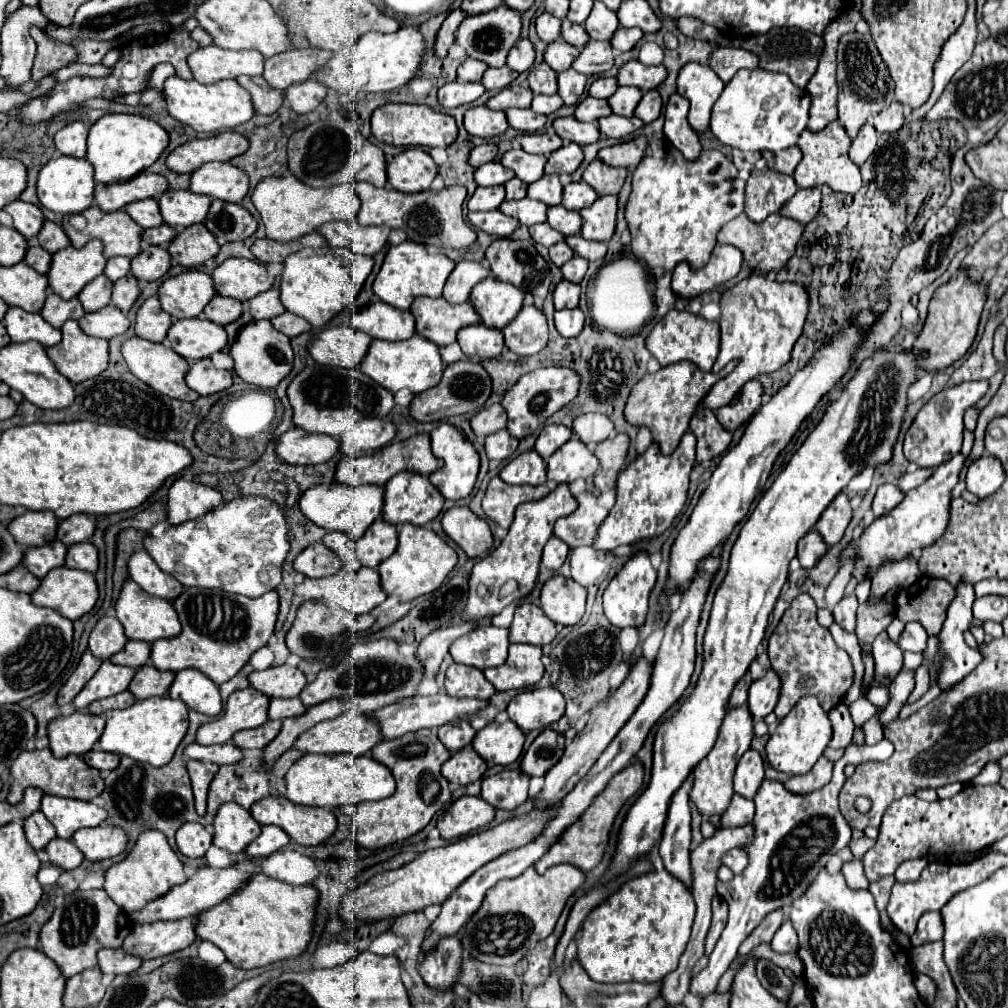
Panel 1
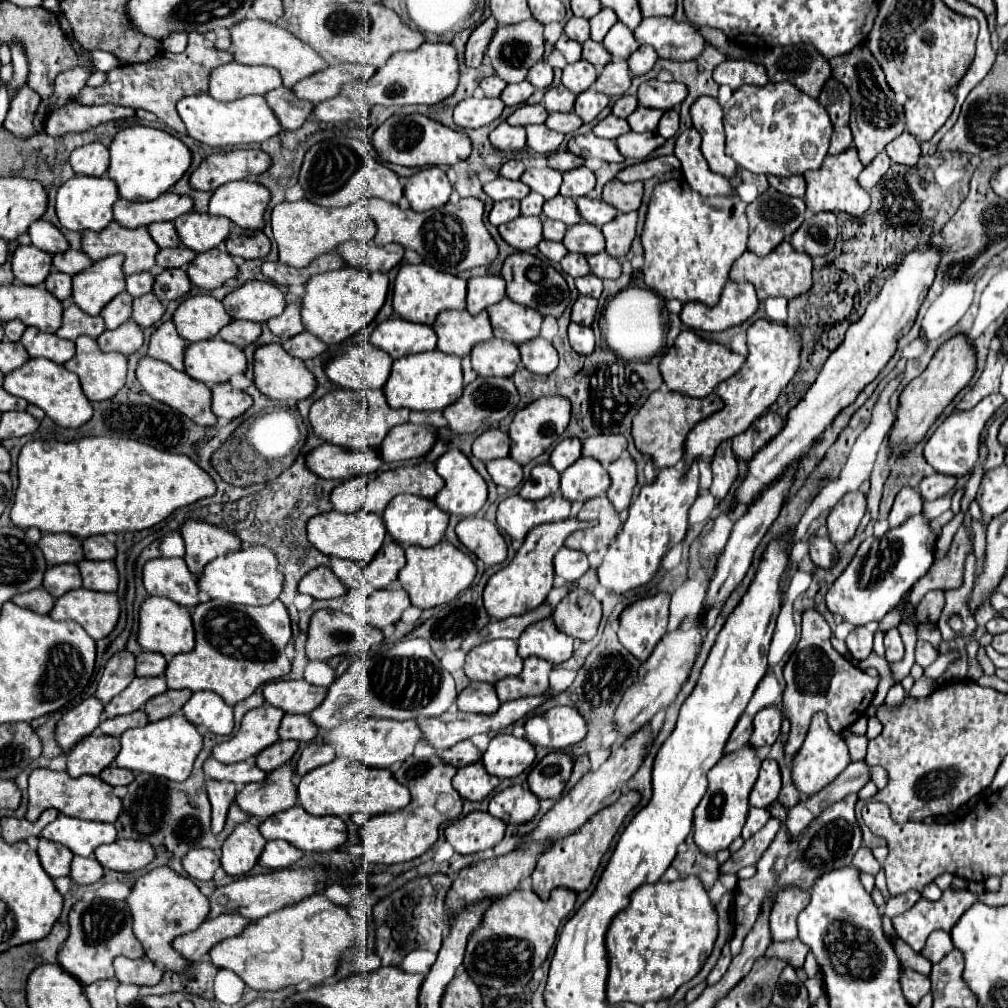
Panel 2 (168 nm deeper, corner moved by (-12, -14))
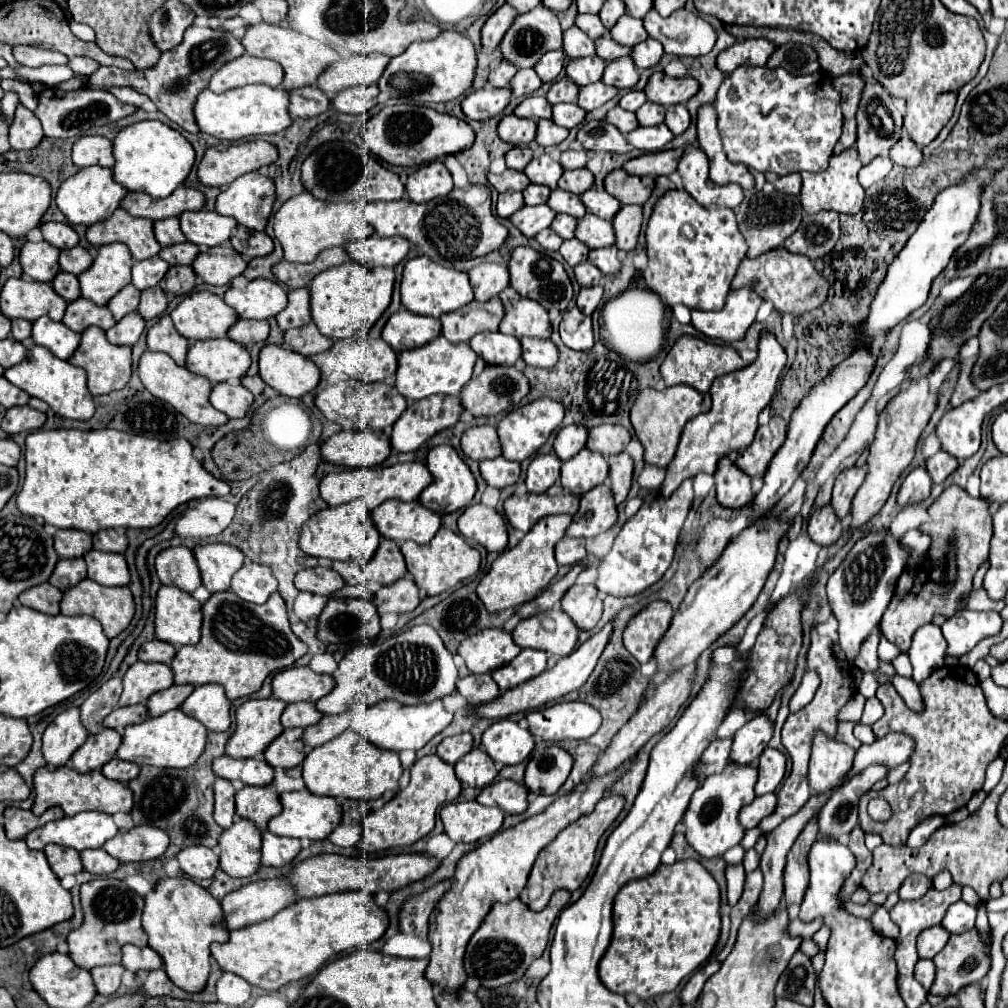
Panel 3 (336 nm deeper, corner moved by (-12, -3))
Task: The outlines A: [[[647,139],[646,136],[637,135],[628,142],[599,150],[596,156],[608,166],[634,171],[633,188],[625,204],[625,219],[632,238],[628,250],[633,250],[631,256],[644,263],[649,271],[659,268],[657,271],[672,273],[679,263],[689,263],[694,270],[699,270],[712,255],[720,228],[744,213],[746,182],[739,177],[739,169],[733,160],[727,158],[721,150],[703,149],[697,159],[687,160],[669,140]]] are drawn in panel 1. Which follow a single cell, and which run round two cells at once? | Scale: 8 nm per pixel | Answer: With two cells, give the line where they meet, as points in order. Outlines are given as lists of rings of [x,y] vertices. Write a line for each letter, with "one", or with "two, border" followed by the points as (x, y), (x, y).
A: two, border (648, 140), (643, 157), (634, 170)

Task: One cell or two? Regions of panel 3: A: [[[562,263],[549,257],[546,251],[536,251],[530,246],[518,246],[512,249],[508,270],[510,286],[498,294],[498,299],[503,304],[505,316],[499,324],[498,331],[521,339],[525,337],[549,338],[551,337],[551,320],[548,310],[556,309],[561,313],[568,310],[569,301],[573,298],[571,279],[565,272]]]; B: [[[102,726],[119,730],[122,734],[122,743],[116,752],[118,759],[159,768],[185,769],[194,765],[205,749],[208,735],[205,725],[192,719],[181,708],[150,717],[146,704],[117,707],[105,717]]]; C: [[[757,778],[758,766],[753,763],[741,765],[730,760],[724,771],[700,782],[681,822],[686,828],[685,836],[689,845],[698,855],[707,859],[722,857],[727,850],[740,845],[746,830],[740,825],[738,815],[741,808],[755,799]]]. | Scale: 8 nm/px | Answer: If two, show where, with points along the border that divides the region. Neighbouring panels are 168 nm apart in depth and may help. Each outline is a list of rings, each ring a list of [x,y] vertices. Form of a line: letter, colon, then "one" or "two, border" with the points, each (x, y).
A: two, border (509, 286), (519, 294), (537, 300), (547, 310)
B: two, border (149, 715), (141, 722), (127, 725), (121, 732)
C: one

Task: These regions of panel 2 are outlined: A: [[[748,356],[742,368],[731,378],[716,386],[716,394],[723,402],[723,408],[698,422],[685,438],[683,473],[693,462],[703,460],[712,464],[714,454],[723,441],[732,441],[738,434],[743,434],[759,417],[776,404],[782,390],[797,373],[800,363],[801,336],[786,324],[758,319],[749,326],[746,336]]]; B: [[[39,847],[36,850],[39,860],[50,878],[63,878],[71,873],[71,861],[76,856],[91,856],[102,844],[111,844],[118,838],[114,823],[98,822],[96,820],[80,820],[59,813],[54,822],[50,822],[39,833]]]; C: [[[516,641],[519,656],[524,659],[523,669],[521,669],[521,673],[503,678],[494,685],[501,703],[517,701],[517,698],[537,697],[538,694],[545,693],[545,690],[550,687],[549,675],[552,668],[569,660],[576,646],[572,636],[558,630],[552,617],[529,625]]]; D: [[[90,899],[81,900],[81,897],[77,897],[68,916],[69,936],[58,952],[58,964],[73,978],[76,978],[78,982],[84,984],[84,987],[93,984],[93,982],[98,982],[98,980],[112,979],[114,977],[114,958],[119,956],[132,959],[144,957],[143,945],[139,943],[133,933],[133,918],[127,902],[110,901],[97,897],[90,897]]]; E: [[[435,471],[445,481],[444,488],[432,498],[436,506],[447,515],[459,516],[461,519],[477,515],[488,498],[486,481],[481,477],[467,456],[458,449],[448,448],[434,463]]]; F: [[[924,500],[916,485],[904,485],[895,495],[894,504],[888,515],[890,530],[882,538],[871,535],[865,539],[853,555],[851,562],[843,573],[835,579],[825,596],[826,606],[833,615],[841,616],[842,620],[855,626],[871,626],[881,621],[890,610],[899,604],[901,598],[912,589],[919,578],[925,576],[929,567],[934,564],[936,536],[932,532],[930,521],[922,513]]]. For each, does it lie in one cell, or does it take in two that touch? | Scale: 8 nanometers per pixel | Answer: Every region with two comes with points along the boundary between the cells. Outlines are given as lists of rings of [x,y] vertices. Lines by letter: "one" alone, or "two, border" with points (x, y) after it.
A: one
B: two, border (39, 837), (44, 837), (64, 845), (73, 855)
C: two, border (524, 659), (529, 656), (542, 657), (554, 666)
D: one
E: one
F: two, border (921, 513), (916, 513), (900, 525), (890, 528)

